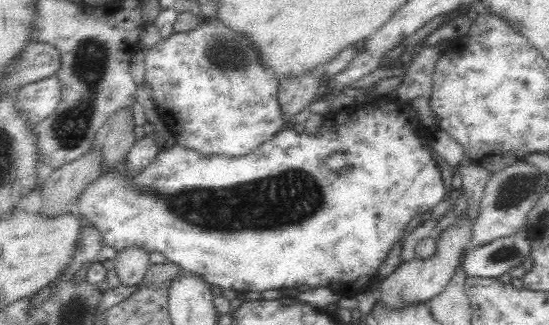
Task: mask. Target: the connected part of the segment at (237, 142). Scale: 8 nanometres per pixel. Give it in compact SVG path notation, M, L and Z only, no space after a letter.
M203 20L195 29L173 32L167 39L159 40L146 49L144 68L144 82L151 89L159 117L174 142L195 150L199 155L221 155L228 159L243 157L287 127L277 100L280 84L277 78L271 74L271 70L261 66L259 54L243 37L243 33L234 32L219 20Z

